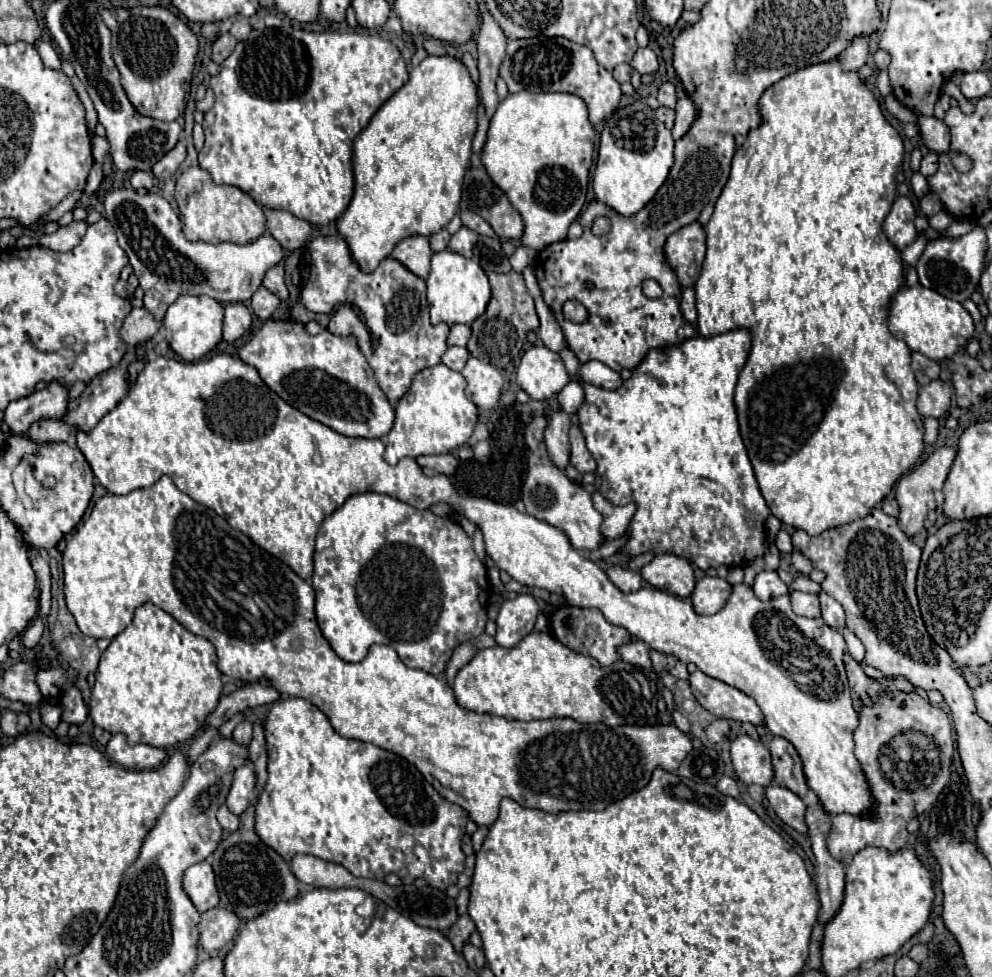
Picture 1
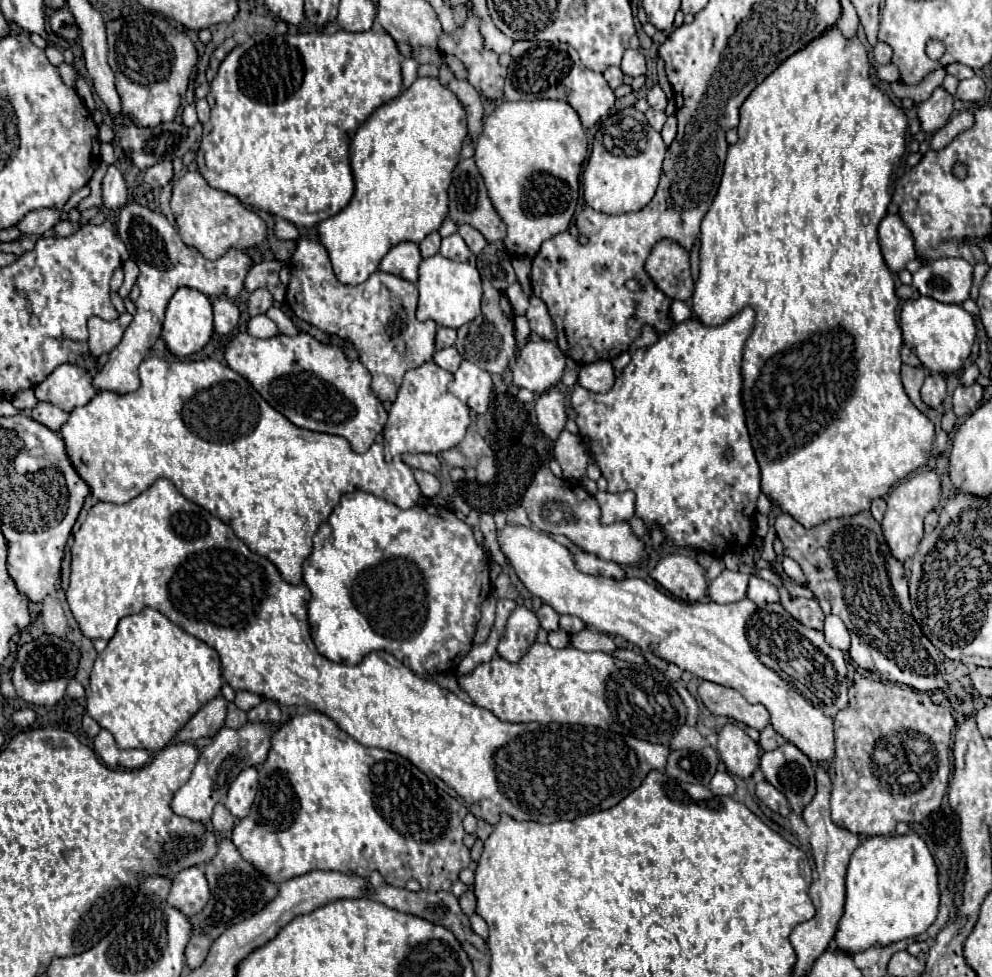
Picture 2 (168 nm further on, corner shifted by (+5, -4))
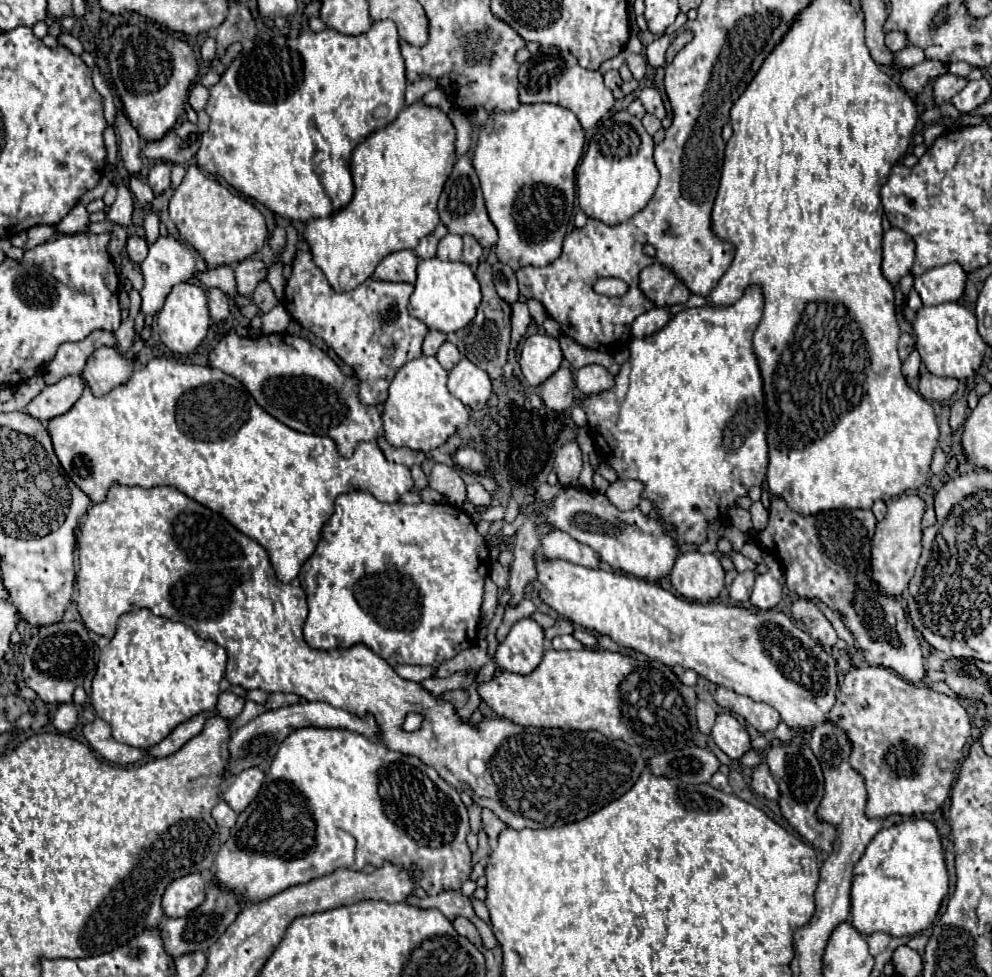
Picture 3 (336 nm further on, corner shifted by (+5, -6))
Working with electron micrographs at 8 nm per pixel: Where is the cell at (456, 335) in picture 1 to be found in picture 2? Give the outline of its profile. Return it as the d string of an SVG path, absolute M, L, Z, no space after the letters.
M439 327L437 329L437 335L435 335L435 349L437 351L455 345L455 341L457 341L457 331L455 329L449 329L449 327Z

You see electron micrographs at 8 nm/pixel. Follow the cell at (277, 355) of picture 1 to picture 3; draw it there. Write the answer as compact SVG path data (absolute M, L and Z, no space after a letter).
M229 333L209 353L209 365L221 369L223 373L229 373L231 377L237 377L253 395L253 399L283 425L301 433L331 437L337 443L337 449L343 457L351 457L361 441L375 441L383 435L383 421L379 411L371 405L363 405L359 399L357 375L347 377L327 353L311 345L307 339L287 333L273 333L259 337L241 337L237 333Z

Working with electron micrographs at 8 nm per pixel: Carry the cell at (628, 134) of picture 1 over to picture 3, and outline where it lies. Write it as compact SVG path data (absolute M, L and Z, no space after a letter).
M619 111L605 117L589 141L587 153L577 171L577 197L581 211L607 225L617 225L639 213L655 193L659 173L653 161L653 137L641 125L641 119Z

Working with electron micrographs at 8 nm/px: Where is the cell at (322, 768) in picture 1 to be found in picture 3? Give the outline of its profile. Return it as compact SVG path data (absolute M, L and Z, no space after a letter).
M301 727L301 729L295 729L279 745L279 751L273 757L271 769L265 775L265 783L263 783L259 795L253 799L253 803L243 813L239 813L237 825L231 829L229 839L225 841L221 851L217 853L217 859L215 859L215 869L217 869L215 871L215 881L217 881L219 887L235 891L239 897L247 899L249 903L257 903L257 901L263 901L263 899L267 899L271 895L281 893L287 887L293 887L293 885L307 883L311 879L329 875L335 869L341 869L341 867L353 869L353 871L361 871L367 863L371 863L375 867L381 867L385 863L393 863L393 865L403 867L405 871L419 869L421 873L417 873L413 877L413 881L415 881L415 885L423 887L427 891L427 895L437 895L437 893L449 891L449 889L459 891L461 885L469 879L469 873L471 873L471 851L469 851L467 841L465 841L467 835L469 835L469 817L467 817L467 809L465 809L459 793L447 783L445 783L445 791L443 791L441 781L437 777L431 777L429 767L425 763L421 763L417 757L403 755L403 753L397 753L397 751L389 751L381 741L369 739L369 737L365 737L361 733L353 733L349 729Z

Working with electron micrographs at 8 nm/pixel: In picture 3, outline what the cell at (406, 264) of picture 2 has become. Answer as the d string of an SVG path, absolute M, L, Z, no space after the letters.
M395 251L387 255L375 269L373 277L381 281L403 281L403 283L415 283L415 267L419 263L419 257L415 251Z

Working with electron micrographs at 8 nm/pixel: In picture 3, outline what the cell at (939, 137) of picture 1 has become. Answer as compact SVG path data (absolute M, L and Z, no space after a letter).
M951 73L941 75L933 85L933 101L935 101L935 105L943 105L943 103L951 101L965 87L965 83L967 83L967 79L955 77Z

